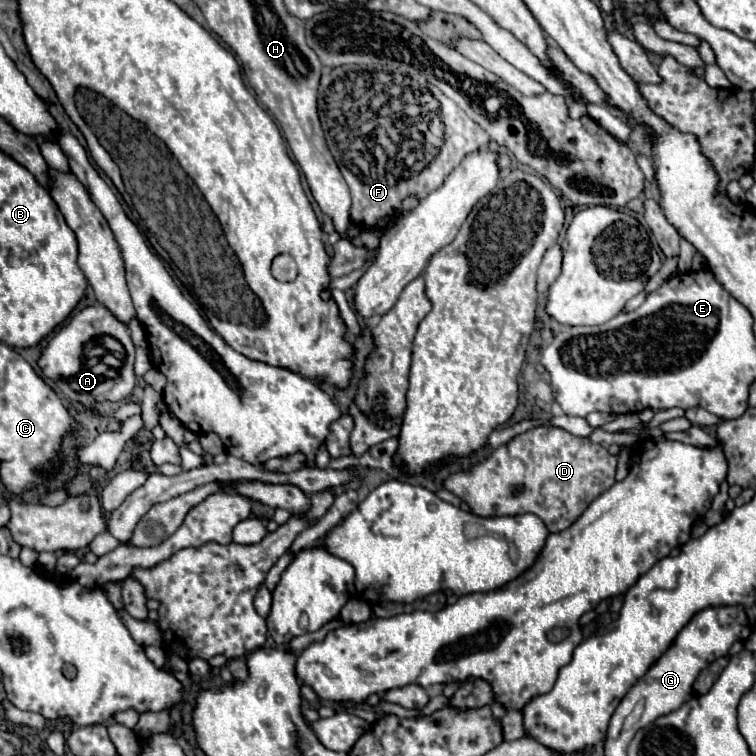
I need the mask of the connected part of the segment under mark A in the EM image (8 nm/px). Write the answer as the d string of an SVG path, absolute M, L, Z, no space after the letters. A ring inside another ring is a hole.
M94 304L88 306L84 310L80 310L76 316L72 316L72 320L68 322L68 326L62 326L54 338L48 342L46 350L42 352L38 366L42 368L42 372L58 384L58 388L62 390L62 394L68 400L76 400L84 406L94 406L98 402L120 402L130 398L132 390L134 390L134 382L136 382L136 374L134 374L134 344L130 340L130 332L128 328L118 322L104 306ZM102 336L112 336L116 338L124 350L126 350L126 358L122 360L120 368L112 368L108 364L102 362L100 354L94 352L90 358L86 358L86 344L92 342L92 338L102 338Z

